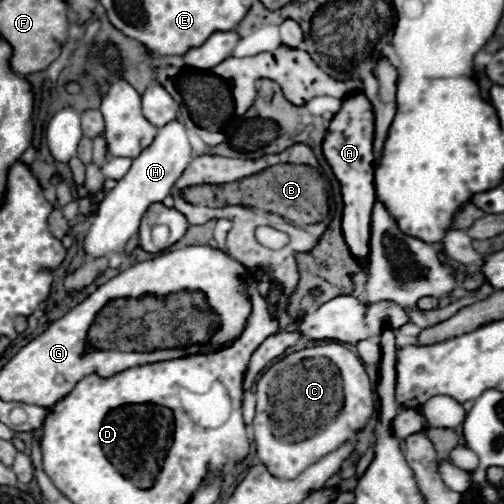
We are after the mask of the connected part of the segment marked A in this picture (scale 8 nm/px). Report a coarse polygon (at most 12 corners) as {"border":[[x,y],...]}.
{"border":[[342,100],[324,156],[342,184],[342,232],[368,256],[374,192],[374,114]]}

